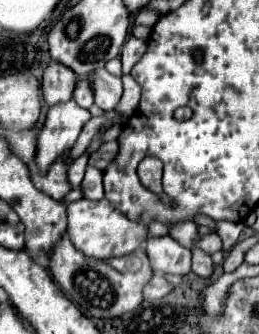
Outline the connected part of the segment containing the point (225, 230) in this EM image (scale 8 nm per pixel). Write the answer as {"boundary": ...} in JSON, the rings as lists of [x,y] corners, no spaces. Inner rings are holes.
{"boundary":[[[219,220],[219,222],[215,222],[215,226],[217,226],[217,234],[221,236],[221,240],[223,240],[223,250],[227,252],[227,250],[231,250],[235,244],[237,244],[237,240],[239,240],[239,234],[243,232],[243,222],[227,222],[227,220]]]}

